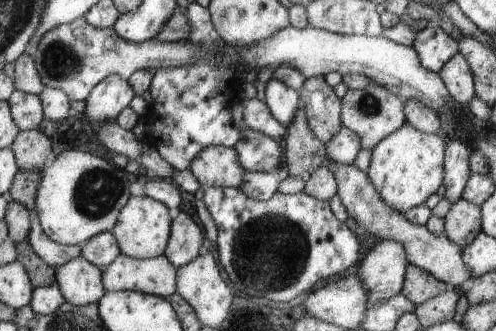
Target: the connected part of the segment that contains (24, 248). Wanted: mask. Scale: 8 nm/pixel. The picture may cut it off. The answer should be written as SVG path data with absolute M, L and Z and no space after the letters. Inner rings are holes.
M27 241L15 244L17 261L28 273L33 288L49 287L55 284L55 269L46 264L33 250Z

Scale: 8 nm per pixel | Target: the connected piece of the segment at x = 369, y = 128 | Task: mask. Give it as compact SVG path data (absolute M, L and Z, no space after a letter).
M370 81L370 84L361 91L348 89L341 103L343 126L358 135L361 148L366 148L366 150L374 149L380 141L402 128L402 125L407 124L405 100L374 81Z

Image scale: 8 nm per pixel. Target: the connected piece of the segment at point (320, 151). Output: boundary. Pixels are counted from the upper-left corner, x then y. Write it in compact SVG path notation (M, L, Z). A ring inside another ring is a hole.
M301 108L287 130L284 158L289 176L302 179L305 184L312 173L327 160L326 145L312 134Z

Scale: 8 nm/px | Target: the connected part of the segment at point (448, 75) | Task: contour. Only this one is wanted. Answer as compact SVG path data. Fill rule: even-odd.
M454 54L437 73L450 91L455 104L467 110L468 102L475 96L475 80L464 55Z

